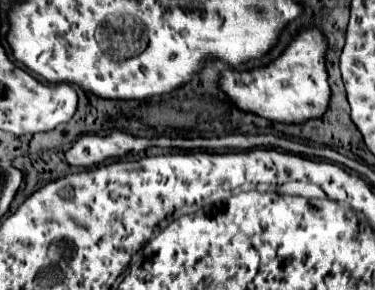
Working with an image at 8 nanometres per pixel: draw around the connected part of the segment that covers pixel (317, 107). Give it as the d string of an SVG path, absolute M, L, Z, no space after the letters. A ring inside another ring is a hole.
M299 28L287 48L267 66L253 70L227 70L221 74L219 88L229 96L237 110L255 114L279 124L305 124L323 118L329 110L331 88L327 82L327 38L317 28Z

